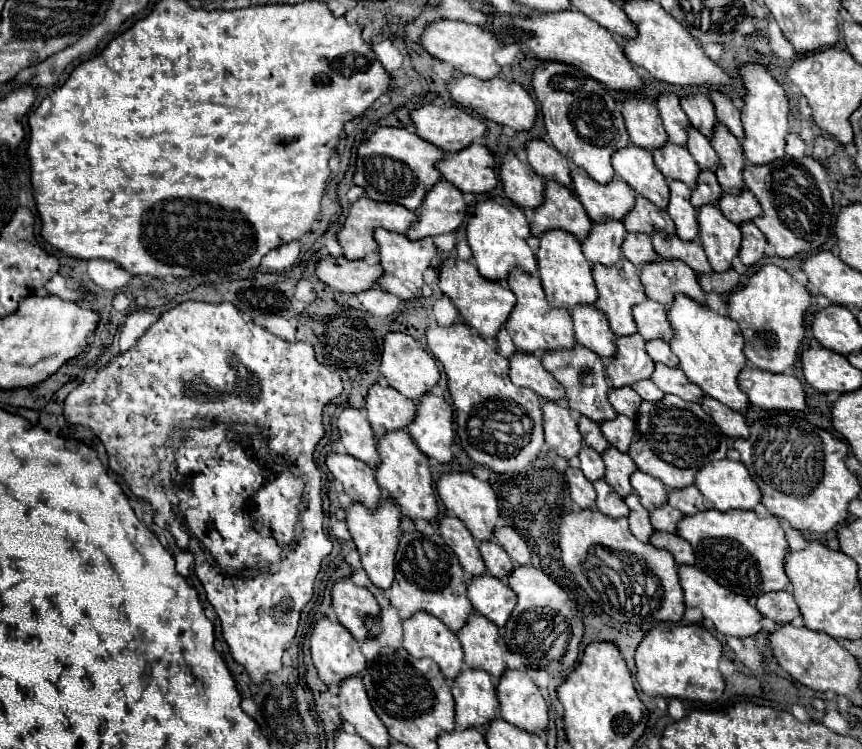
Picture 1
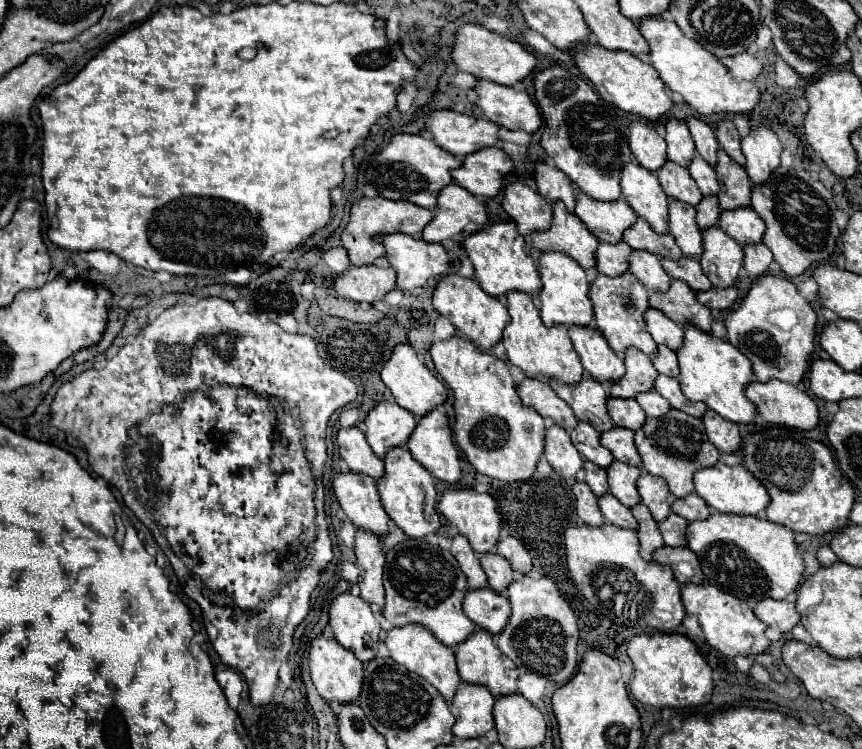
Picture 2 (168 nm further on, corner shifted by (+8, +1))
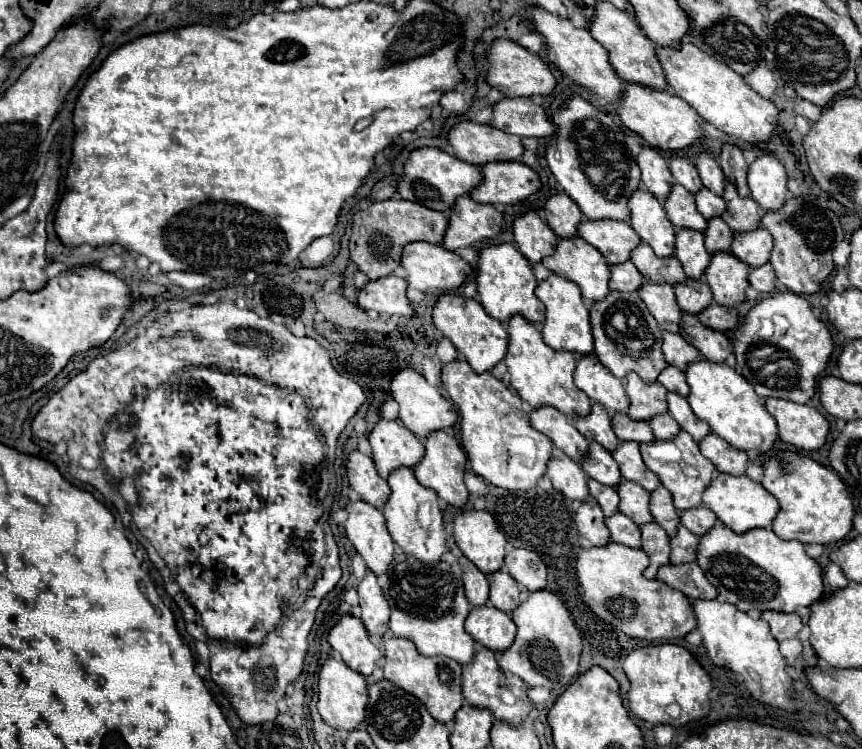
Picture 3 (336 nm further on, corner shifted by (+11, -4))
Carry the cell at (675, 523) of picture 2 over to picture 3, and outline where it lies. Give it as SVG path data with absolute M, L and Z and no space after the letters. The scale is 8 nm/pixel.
M680 525L678 535L674 539L670 539L670 545L672 545L670 561L672 561L672 565L682 565L682 563L696 561L698 541L700 541L700 537L696 537L684 525Z

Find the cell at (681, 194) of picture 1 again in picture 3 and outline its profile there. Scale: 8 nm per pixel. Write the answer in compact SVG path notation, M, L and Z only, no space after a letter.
M692 229L676 231L676 259L682 263L686 277L702 279L706 267L710 265L710 253L704 249L702 233Z

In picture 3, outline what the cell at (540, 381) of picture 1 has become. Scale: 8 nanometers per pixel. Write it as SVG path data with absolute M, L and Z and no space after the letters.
M540 407L530 413L534 429L552 439L554 447L564 451L576 463L582 463L588 453L588 439L570 423L570 419L552 407Z

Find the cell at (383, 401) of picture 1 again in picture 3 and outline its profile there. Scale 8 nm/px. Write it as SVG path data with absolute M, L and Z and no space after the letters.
M380 419L368 435L368 441L372 445L376 471L382 479L386 479L398 467L414 469L424 455L424 443L400 421Z

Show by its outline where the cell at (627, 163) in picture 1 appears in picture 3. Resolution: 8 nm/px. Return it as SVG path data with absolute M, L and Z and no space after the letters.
M636 191L630 197L628 207L632 211L630 225L642 237L642 241L648 243L658 257L672 257L676 231L666 217L664 205L652 193Z

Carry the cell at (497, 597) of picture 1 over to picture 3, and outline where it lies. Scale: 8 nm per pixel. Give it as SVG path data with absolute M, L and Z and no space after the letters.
M484 605L470 611L470 617L466 619L466 631L478 645L502 653L514 643L516 625L504 611Z

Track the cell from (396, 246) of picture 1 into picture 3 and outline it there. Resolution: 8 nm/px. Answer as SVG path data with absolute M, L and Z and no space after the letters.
M408 243L404 247L402 267L408 273L408 285L414 287L414 289L426 291L426 293L454 291L472 273L472 267L460 255L456 255L454 251L444 249L442 245L434 245L434 243Z

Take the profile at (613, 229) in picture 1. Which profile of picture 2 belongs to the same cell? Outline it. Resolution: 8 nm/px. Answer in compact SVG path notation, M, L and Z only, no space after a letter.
M599 242L595 252L595 268L607 276L619 276L629 268L629 252L631 248L625 242L621 244Z

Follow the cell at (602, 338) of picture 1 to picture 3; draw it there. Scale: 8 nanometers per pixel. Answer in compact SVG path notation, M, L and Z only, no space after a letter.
M596 353L580 357L576 371L574 371L574 383L592 401L604 405L610 413L626 413L626 409L630 407L630 399L626 395L624 381L616 379L598 361Z

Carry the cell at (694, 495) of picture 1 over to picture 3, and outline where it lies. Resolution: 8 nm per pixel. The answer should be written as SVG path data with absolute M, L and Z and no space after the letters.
M696 507L696 509L690 509L690 511L682 511L680 513L680 523L684 527L688 527L694 535L702 537L706 535L716 523L718 523L718 517L714 517L714 513L706 507Z

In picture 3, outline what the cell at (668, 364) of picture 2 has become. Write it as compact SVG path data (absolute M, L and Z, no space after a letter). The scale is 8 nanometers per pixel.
M666 367L660 377L658 377L658 383L662 383L670 393L678 393L682 397L686 397L688 393L688 385L686 385L686 377L680 369L676 367Z

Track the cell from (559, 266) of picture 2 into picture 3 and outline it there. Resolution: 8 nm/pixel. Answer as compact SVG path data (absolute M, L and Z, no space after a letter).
M552 273L546 281L538 283L536 297L546 307L546 323L542 329L544 341L554 351L570 351L570 353L578 353L578 355L590 355L594 351L592 327L590 327L590 317L588 317L588 305L580 295L578 285L572 285L572 281Z

